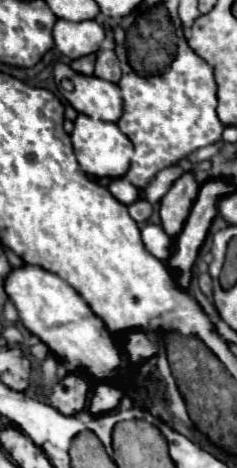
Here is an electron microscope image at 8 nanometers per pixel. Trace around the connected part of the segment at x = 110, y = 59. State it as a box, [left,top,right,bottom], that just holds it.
[94,51,122,83]

